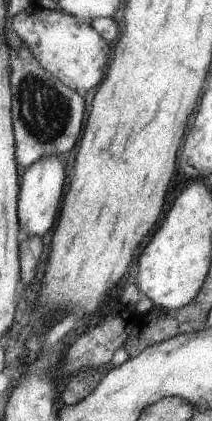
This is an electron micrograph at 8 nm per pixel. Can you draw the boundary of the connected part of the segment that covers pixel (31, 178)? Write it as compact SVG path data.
M61 156L43 157L29 168L24 169L22 192L19 193L19 218L25 236L39 235L43 238L47 234L47 230L53 228L57 210L59 210L59 202L63 196L63 184L65 184L65 162Z

